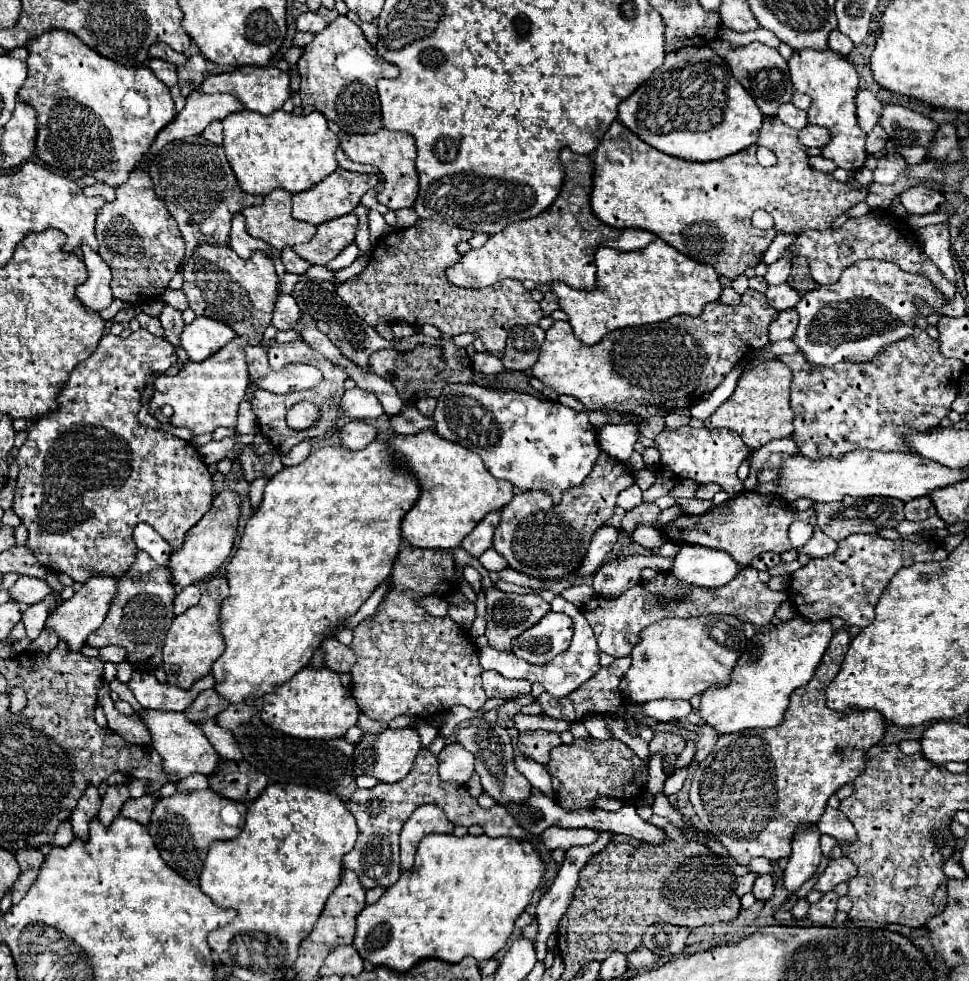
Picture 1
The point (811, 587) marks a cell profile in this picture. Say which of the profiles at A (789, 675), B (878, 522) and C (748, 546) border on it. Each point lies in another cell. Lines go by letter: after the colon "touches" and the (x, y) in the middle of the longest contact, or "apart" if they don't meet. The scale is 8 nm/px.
A: touches (812, 618)
B: touches (857, 533)
C: touches (828, 556)

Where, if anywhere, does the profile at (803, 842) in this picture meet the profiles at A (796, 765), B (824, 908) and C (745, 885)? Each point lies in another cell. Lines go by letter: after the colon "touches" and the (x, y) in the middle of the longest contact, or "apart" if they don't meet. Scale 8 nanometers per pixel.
A: touches (794, 834)
B: apart
C: apart

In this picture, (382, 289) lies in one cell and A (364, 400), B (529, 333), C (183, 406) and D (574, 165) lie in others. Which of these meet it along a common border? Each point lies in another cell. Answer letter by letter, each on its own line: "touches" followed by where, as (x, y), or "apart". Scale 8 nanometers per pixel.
A: apart
B: touches (513, 327)
C: apart
D: touches (469, 287)

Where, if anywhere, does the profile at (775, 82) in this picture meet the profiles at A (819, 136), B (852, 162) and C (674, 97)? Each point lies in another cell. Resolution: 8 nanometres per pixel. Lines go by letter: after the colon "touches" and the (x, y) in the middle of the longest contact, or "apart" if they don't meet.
A: apart
B: touches (790, 76)
C: touches (737, 79)

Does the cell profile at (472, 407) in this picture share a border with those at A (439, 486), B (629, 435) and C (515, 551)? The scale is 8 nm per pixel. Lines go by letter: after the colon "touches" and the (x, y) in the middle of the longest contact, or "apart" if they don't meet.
A: touches (478, 455)
B: touches (598, 441)
C: touches (565, 489)

